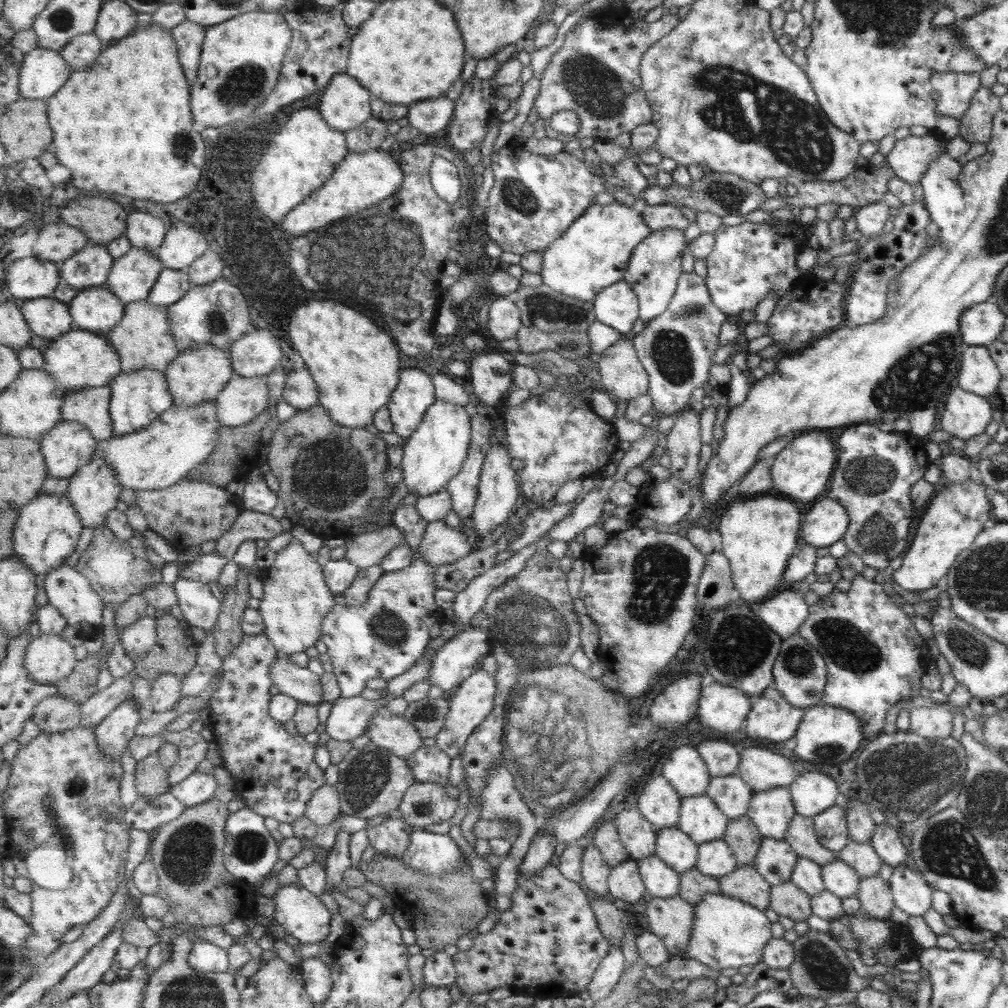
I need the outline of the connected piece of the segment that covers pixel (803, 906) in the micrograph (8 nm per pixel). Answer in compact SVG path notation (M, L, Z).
M791 882L770 886L769 909L793 923L805 922L811 916L810 897Z

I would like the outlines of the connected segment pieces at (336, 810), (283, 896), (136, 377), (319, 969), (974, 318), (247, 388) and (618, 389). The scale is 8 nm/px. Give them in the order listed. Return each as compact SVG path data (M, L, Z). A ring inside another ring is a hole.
M329 784L315 791L306 810L306 816L320 827L331 824L342 813L339 791Z
M302 885L285 886L273 899L275 920L301 943L318 943L329 936L331 914L315 893Z
M155 369L119 373L110 384L110 414L114 424L114 436L123 436L148 428L169 408L174 407L169 386L166 374Z
M309 958L302 961L299 969L305 978L307 992L310 993L314 1004L324 1004L334 985L332 968L321 959Z
M987 300L968 306L958 320L962 342L966 346L983 346L999 338L1006 316Z
M239 374L231 377L216 401L219 422L227 427L251 423L273 404L269 400L267 377Z
M623 337L601 354L597 363L597 369L600 373L602 387L614 402L618 399L629 402L633 398L647 396L647 393L650 392L650 374L639 358L633 340L627 339L627 337Z

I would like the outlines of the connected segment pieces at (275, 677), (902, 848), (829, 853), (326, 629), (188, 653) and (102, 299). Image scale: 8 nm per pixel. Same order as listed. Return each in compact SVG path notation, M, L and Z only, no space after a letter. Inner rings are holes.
M281 654L272 664L271 680L283 694L296 698L300 703L319 706L324 701L321 676L307 667L297 666Z
M879 823L875 825L868 840L879 860L891 868L901 866L909 858L908 845L898 835L891 825Z
M795 813L782 839L792 848L797 857L812 860L819 866L837 859L837 851L823 848L817 842L812 830L812 817Z
M399 502L399 505L393 512L393 523L399 526L399 529L405 533L405 543L415 552L415 560L399 570L399 572L385 573L373 587L369 595L369 600L362 605L336 605L323 621L322 642L326 645L328 656L332 661L333 671L337 676L342 696L345 698L361 696L361 692L367 686L367 680L371 678L382 678L386 682L391 681L405 672L425 654L431 636L431 620L435 618L437 622L437 604L435 604L436 585L436 567L426 561L424 554L419 552L421 541L425 536L428 522L419 514L419 509L412 504Z
M176 611L165 612L161 617L157 617L156 621L158 624L157 644L147 654L136 660L133 672L140 678L145 678L150 682L154 682L164 672L175 674L179 679L183 680L197 664L200 645L185 634L185 629L181 626Z
M107 284L81 290L69 306L76 328L106 336L127 313L127 304Z

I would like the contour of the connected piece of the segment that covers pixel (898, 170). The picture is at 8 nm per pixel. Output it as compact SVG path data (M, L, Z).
M931 133L925 136L909 134L894 142L893 148L886 155L886 164L893 171L893 175L912 187L919 182L930 162L941 153L945 153L941 138Z

